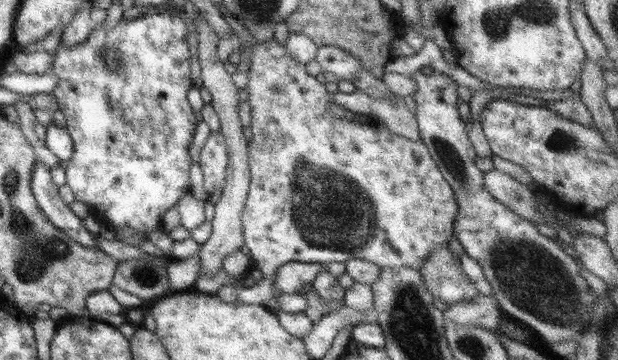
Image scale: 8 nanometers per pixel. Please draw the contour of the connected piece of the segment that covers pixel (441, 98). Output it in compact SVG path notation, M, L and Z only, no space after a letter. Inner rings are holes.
M423 71L413 75L417 92L413 95L417 101L417 111L414 113L420 129L421 141L428 147L432 158L441 170L447 183L453 188L456 201L457 219L453 223L453 233L465 249L465 253L482 265L483 273L493 288L494 298L500 309L513 319L518 319L534 329L546 343L563 343L564 341L579 341L582 333L592 325L592 309L596 304L593 293L585 278L579 274L575 258L565 252L563 246L553 238L539 233L536 224L523 219L499 203L485 187L482 169L475 165L478 158L467 132L469 128L459 116L457 99L459 85L451 76L434 73L423 75Z

